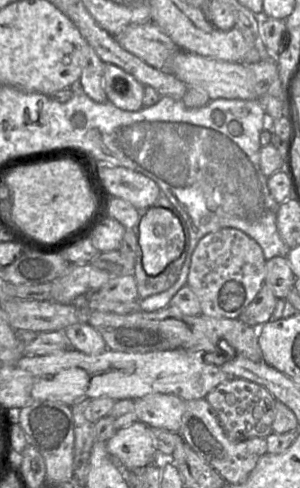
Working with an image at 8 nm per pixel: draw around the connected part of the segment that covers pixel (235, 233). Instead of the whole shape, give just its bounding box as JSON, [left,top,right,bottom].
[186,228,266,319]

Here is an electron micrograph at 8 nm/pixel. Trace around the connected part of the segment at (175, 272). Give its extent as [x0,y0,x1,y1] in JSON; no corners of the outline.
[133,226,189,300]

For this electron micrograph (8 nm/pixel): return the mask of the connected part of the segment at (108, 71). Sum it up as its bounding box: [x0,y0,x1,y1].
[103,64,145,111]

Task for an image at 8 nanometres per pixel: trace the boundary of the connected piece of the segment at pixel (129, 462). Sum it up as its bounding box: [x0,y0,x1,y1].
[106,422,159,470]

